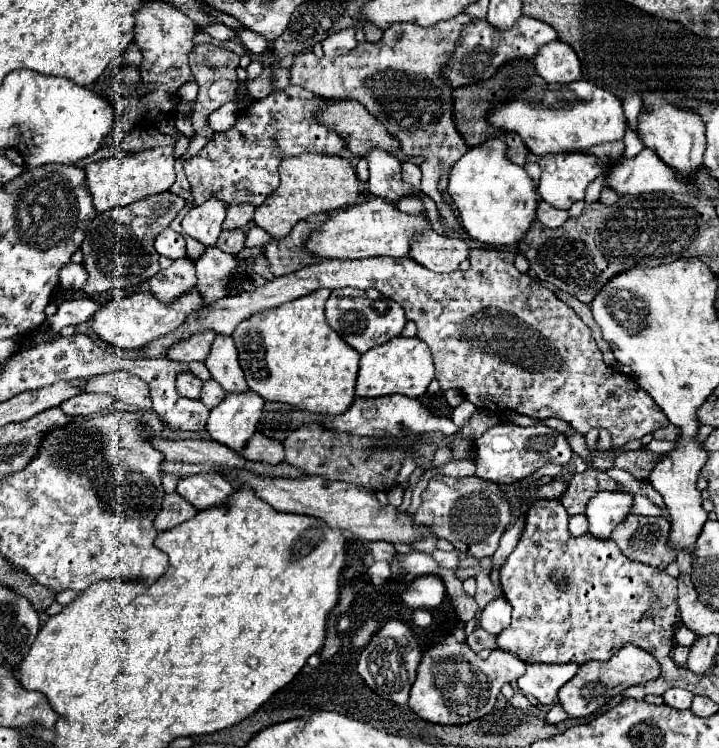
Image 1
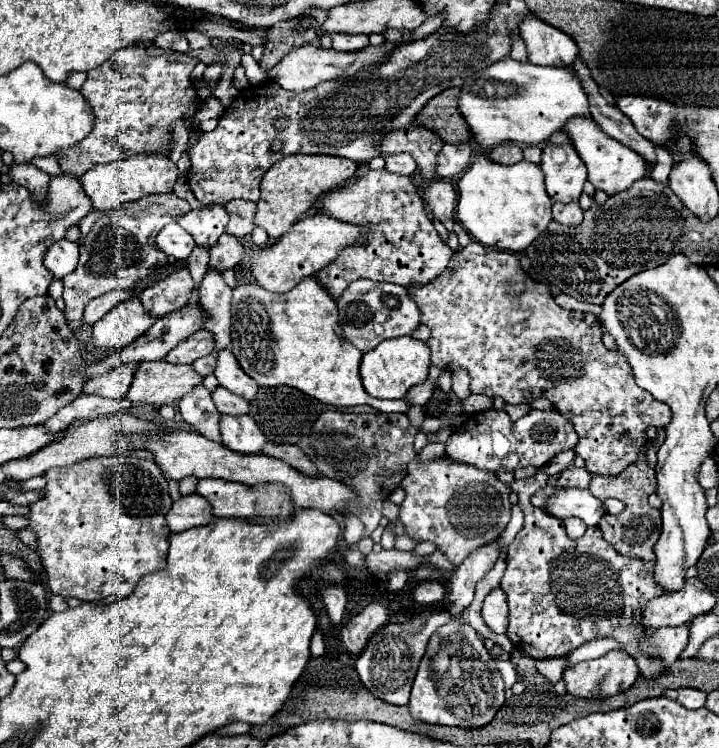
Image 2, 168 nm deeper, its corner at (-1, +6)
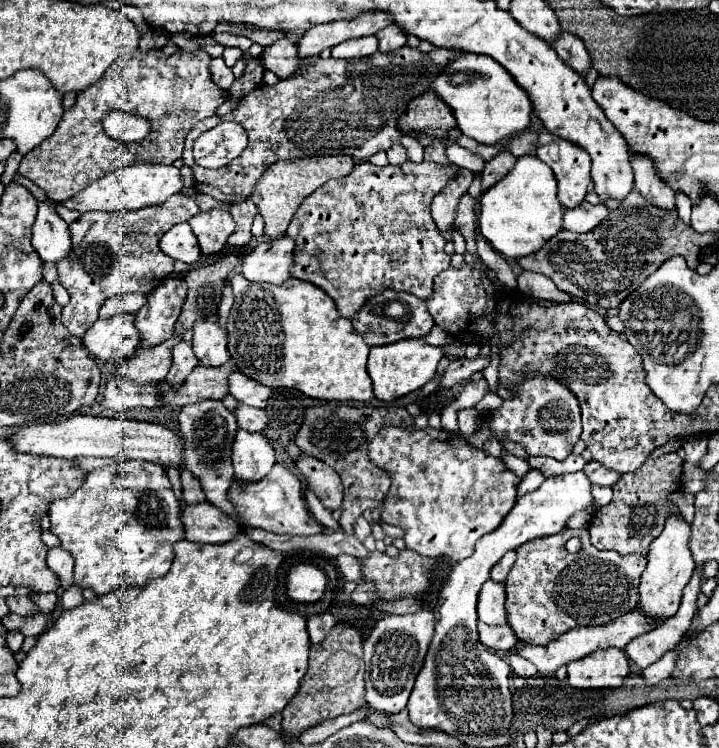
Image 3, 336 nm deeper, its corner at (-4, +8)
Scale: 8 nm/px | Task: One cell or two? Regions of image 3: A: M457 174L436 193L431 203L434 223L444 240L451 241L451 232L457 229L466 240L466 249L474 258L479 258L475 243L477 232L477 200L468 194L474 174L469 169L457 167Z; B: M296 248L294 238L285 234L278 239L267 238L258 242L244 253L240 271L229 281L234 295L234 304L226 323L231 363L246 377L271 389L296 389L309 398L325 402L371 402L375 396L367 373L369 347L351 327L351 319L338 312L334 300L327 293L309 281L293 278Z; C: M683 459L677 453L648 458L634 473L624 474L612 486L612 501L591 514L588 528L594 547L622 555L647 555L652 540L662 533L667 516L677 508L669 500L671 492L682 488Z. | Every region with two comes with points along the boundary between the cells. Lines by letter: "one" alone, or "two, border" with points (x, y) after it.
A: two, border (466, 193), (459, 198), (456, 204), (453, 220), (455, 228)
B: two, border (240, 271), (254, 282), (281, 284), (288, 278), (292, 278)
C: one

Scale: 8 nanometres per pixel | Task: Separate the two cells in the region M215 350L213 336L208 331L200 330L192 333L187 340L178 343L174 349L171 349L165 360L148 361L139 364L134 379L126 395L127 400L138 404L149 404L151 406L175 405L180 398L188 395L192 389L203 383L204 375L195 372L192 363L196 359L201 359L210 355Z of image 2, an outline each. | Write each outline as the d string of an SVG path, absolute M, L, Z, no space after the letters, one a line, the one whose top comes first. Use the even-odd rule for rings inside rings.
M200 330L192 333L187 340L178 343L174 349L171 349L165 361L173 365L189 365L196 359L201 359L210 355L215 350L213 336L208 331Z
M165 360L148 361L139 364L134 379L126 395L127 400L138 404L149 404L151 406L175 405L180 398L188 395L192 389L203 383L204 375L195 372L192 364L173 365Z

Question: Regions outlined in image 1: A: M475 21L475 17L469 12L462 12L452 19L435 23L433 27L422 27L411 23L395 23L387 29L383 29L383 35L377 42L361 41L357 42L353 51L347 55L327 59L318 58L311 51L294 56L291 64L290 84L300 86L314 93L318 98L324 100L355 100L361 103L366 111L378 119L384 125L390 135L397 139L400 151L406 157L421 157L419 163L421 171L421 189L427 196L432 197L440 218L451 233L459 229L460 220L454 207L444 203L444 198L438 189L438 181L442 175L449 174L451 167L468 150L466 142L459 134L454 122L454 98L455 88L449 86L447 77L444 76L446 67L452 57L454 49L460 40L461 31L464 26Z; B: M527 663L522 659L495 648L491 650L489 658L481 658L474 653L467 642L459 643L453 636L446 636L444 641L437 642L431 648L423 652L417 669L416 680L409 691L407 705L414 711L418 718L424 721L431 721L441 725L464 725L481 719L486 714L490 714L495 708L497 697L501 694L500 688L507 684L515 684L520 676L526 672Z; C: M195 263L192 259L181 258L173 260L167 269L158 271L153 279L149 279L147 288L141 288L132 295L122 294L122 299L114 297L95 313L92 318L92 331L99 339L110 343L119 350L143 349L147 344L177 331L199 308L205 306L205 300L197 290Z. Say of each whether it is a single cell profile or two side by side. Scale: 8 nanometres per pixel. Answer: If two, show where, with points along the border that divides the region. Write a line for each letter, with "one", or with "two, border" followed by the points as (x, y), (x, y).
A: one
B: one
C: two, border (195, 286), (192, 286), (170, 302), (159, 300), (146, 288)

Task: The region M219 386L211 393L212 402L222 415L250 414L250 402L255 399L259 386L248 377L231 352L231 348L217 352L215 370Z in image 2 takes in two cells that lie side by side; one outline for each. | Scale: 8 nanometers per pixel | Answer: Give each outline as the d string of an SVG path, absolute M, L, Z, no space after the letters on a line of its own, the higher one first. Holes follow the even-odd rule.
M231 348L217 352L216 366L212 374L217 377L220 387L246 398L247 402L255 399L259 386L240 369Z
M218 386L211 395L212 402L215 403L216 409L222 415L238 417L250 414L250 402L247 402L246 398L240 397L240 395L235 395L232 391Z

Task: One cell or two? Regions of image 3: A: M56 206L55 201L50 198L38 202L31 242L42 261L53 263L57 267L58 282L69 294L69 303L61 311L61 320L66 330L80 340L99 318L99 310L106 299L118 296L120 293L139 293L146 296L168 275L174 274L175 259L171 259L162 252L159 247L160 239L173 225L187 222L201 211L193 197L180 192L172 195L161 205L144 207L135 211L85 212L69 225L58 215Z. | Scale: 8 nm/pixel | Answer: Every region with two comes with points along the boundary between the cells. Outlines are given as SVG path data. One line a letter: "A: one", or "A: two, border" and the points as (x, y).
A: two, border (69, 225), (71, 248), (66, 258), (54, 265)

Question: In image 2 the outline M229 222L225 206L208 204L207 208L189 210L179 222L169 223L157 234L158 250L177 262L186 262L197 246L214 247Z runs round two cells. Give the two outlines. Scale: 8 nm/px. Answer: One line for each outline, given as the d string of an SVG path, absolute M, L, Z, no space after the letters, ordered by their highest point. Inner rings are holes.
M208 204L207 208L189 210L179 220L179 225L191 235L199 247L214 247L229 222L225 206Z
M178 222L169 223L157 234L156 243L158 250L165 256L173 257L177 262L186 262L196 243L191 235L179 225Z

